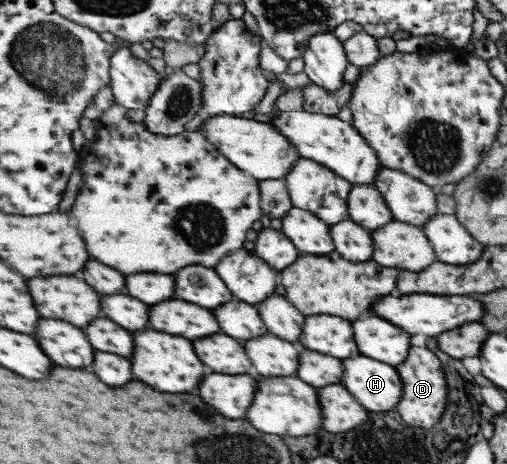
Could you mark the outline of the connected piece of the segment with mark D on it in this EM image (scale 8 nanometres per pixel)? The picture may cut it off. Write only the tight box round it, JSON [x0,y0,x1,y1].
[395,346,446,428]

